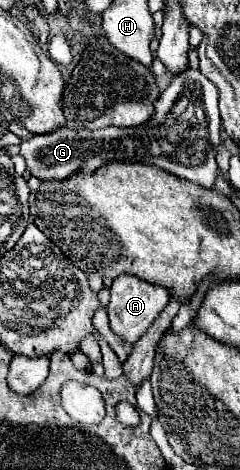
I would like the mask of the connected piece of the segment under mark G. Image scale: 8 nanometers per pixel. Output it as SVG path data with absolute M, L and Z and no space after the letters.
M186 70L186 74L178 74L178 78L172 78L170 86L158 96L158 102L154 102L154 114L140 126L110 126L102 130L70 130L70 128L58 128L56 132L38 134L32 140L22 142L20 154L26 158L30 174L38 176L40 180L62 180L78 170L94 172L104 162L112 160L128 160L128 162L144 162L158 166L162 170L168 170L170 174L176 174L178 178L196 182L204 188L214 188L214 180L218 174L216 168L216 146L220 144L220 130L222 120L218 112L218 90L216 86L200 74L200 70Z

